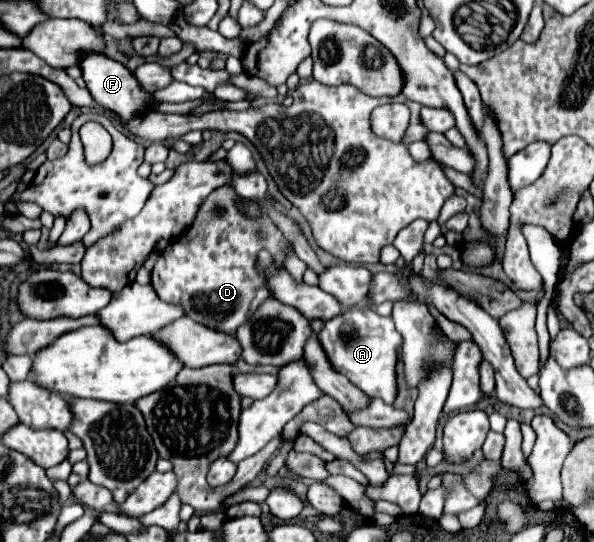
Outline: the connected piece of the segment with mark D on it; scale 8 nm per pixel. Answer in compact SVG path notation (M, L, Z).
M216 188L200 206L194 224L172 240L152 270L152 288L164 302L180 304L188 318L226 334L234 334L236 328L246 322L246 314L250 318L270 296L266 282L254 266L258 248L272 252L278 262L282 262L284 254L292 248L272 224L262 204L262 218L250 220L236 208L236 198L232 188Z

